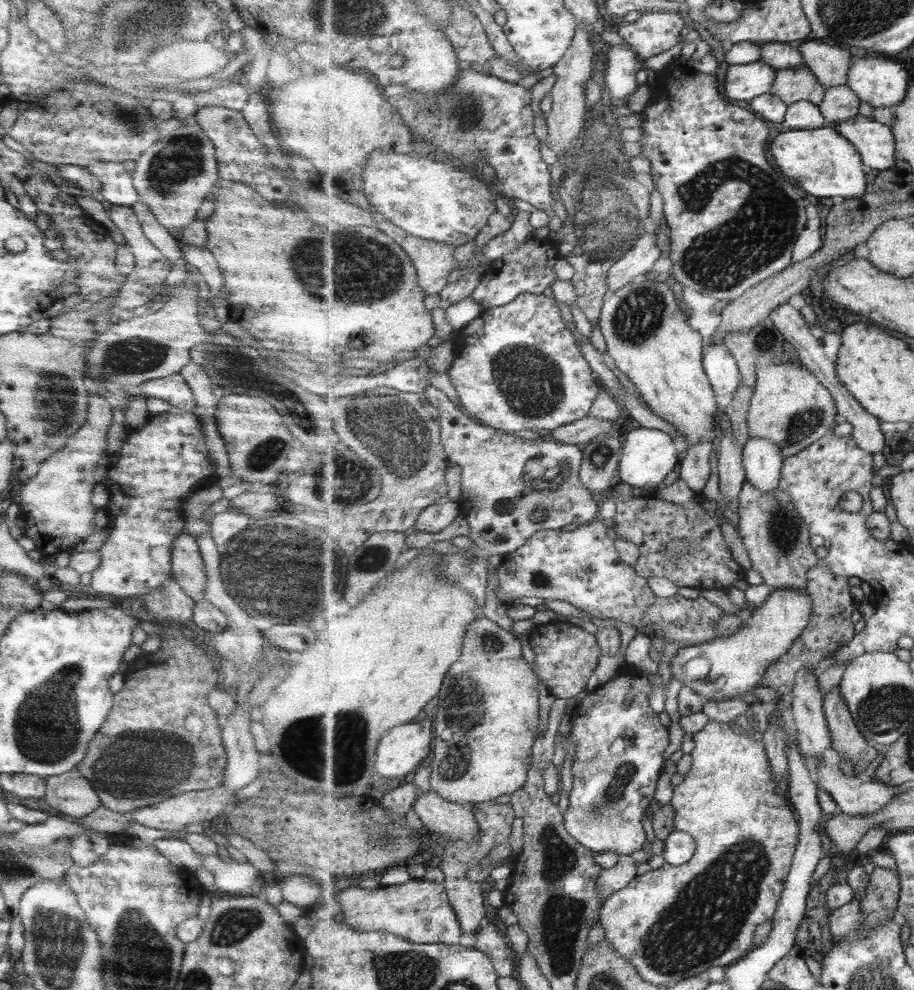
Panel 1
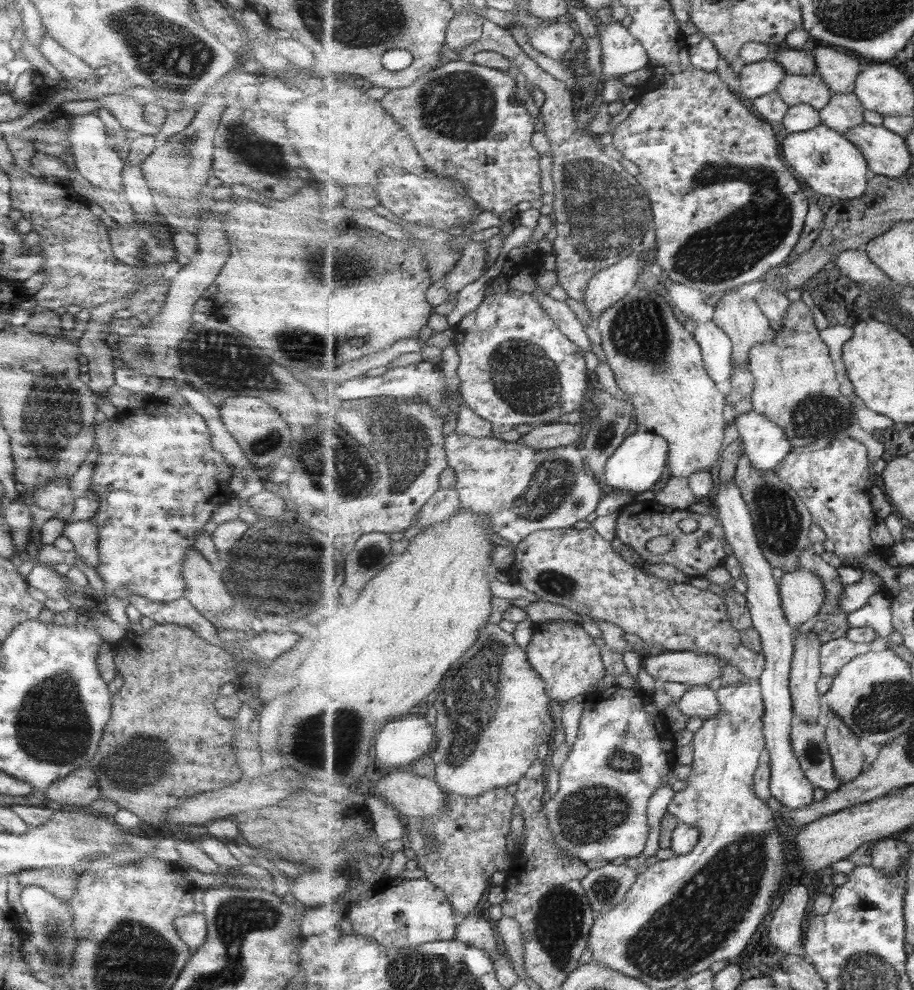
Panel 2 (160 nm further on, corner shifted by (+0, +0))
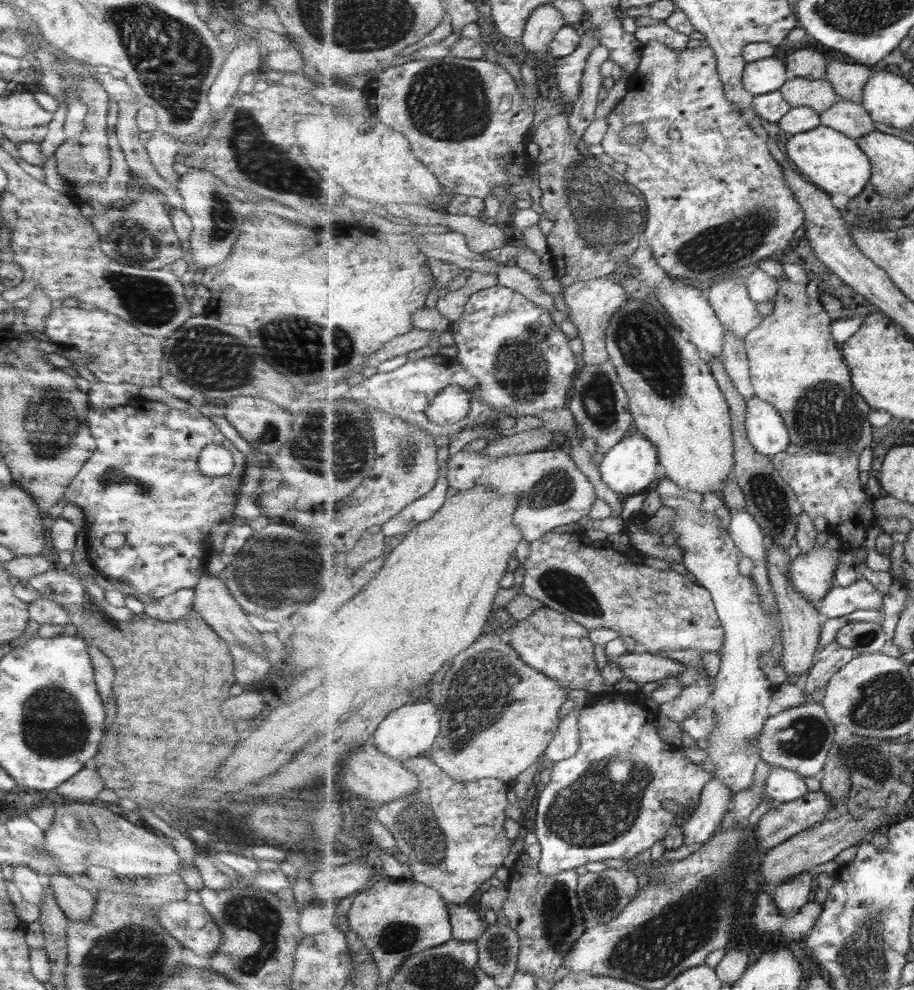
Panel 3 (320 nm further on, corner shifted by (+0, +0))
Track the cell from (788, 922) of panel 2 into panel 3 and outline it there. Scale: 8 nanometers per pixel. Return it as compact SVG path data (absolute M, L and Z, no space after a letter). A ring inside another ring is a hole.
M811 870L805 874L799 874L798 877L794 877L776 888L774 901L781 916L795 918L795 914L799 914L801 908L811 902L811 892L813 892L815 879L816 875Z

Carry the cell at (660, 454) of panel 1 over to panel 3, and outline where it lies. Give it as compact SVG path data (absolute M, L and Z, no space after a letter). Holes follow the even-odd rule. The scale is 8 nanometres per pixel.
M636 434L626 437L613 449L607 451L598 467L605 485L623 498L629 495L645 493L647 488L658 480L659 474L657 470L659 466L660 456L659 451L657 451L657 444L649 441L643 434Z

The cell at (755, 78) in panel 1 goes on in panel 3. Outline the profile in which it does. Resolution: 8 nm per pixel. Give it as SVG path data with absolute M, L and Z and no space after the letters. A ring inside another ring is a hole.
M776 57L749 63L744 71L744 87L754 96L780 90L789 80L786 62Z

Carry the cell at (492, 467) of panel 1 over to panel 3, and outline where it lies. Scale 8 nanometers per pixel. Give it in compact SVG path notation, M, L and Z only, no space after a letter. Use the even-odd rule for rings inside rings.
M565 446L557 450L543 450L497 459L489 459L488 454L484 454L484 450L474 451L473 453L461 451L451 455L447 464L449 485L460 491L469 490L479 485L487 485L498 493L517 493L520 496L520 500L518 500L520 504L518 504L514 514L514 521L520 528L521 534L524 535L524 540L529 544L552 532L557 526L583 522L588 518L597 500L597 494L595 494L591 482L588 482L587 478L579 471L579 468L575 466L575 462L569 456Z

